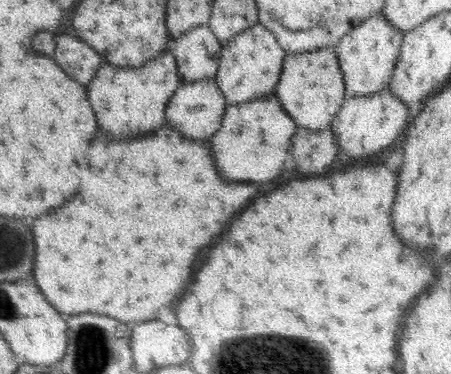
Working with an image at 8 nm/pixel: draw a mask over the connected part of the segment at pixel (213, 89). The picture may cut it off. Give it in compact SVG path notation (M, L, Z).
M214 78L182 82L168 101L166 122L170 124L170 128L174 128L190 140L208 141L220 128L226 106L224 95Z

